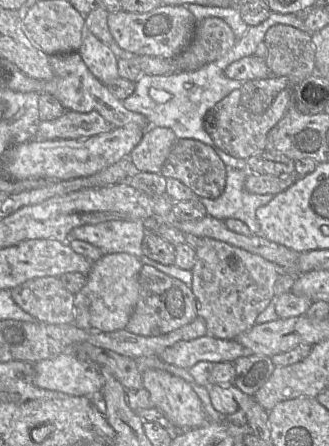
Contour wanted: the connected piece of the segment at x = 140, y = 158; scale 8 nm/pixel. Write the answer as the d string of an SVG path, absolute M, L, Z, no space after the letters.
M151 126L132 150L131 161L138 171L160 173L176 140L170 128Z

